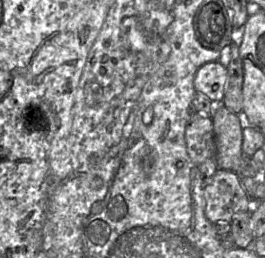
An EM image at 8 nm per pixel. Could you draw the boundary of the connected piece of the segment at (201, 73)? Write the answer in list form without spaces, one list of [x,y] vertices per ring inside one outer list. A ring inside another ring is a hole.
[[[219,61],[208,62],[196,72],[196,92],[205,94],[213,103],[222,103],[227,80],[227,67]]]

